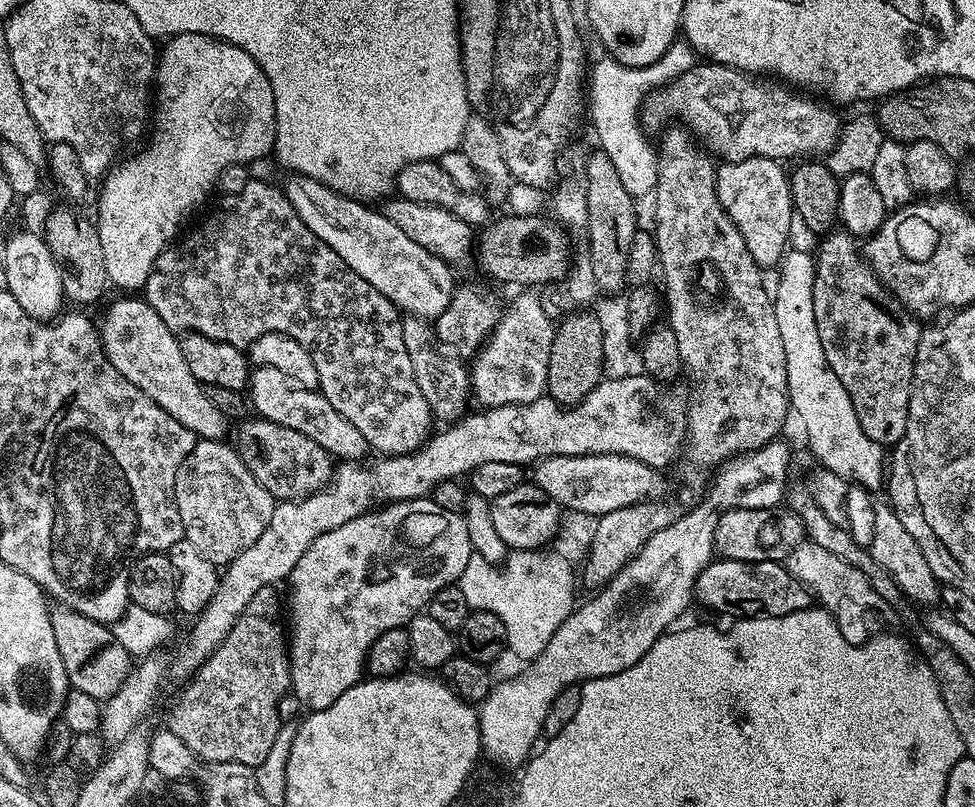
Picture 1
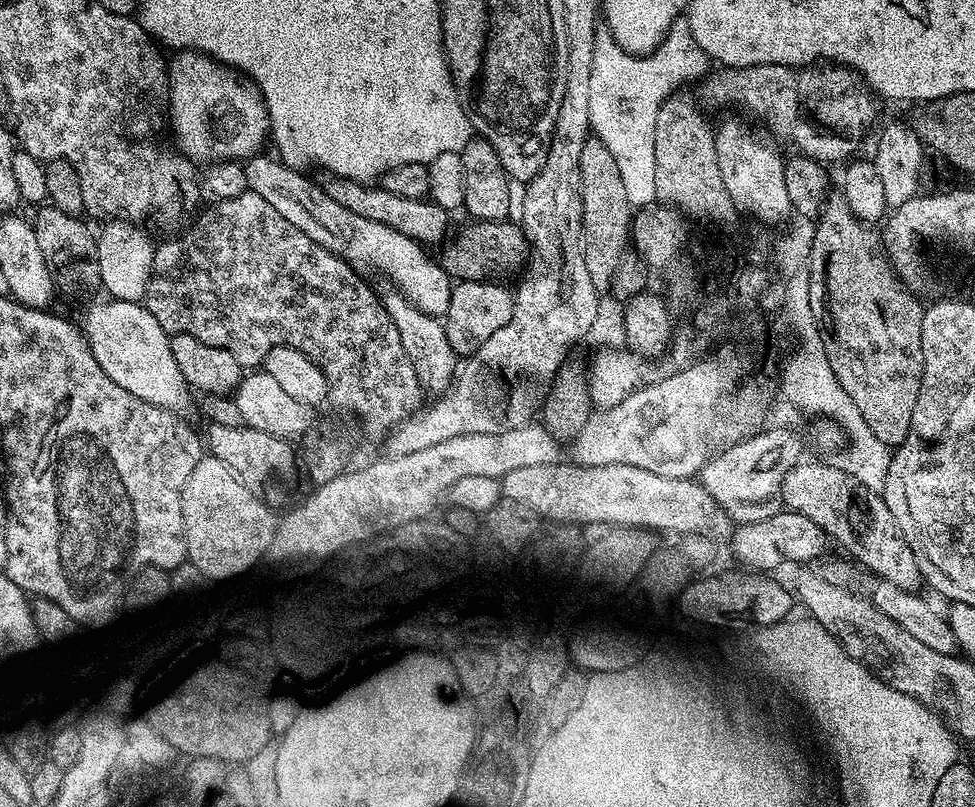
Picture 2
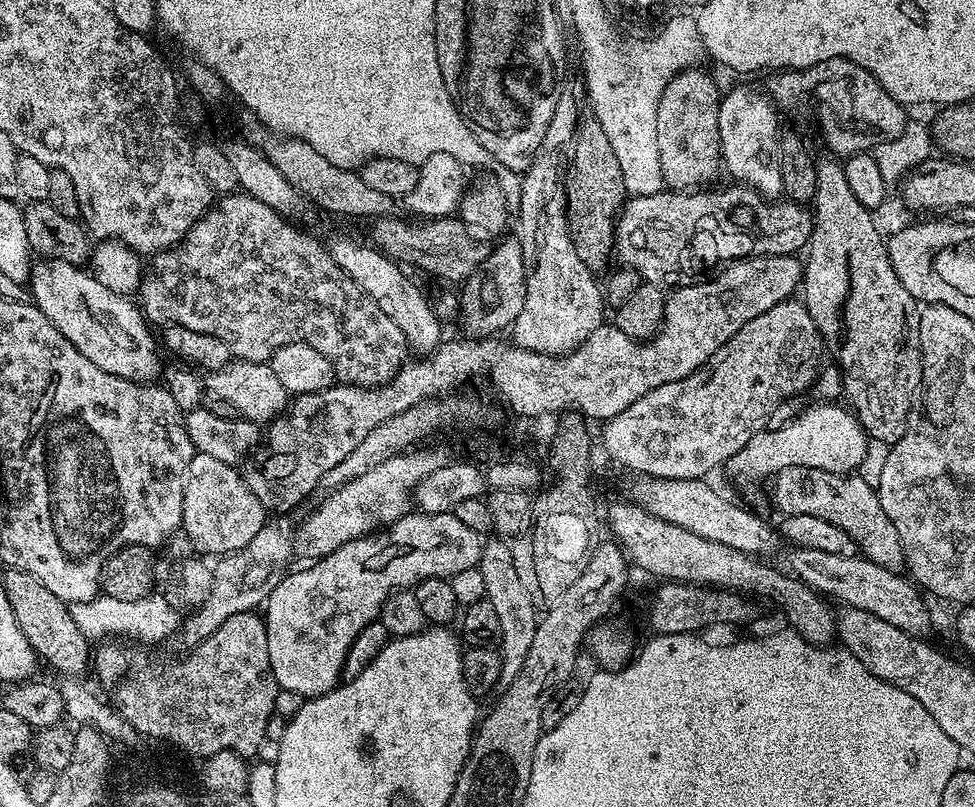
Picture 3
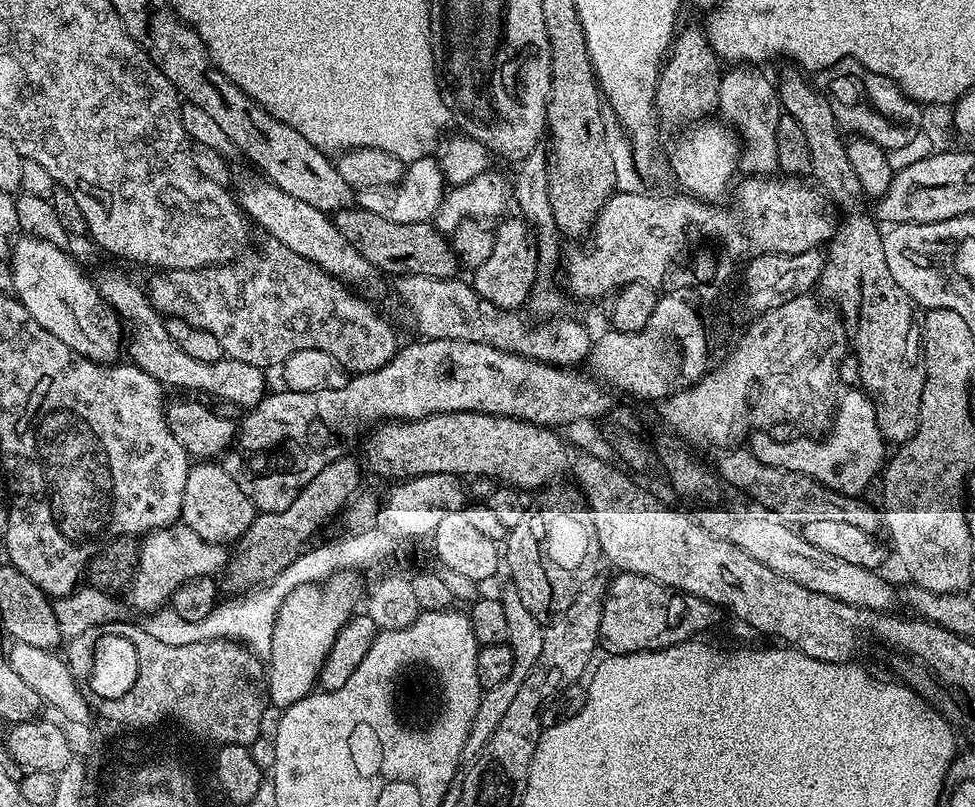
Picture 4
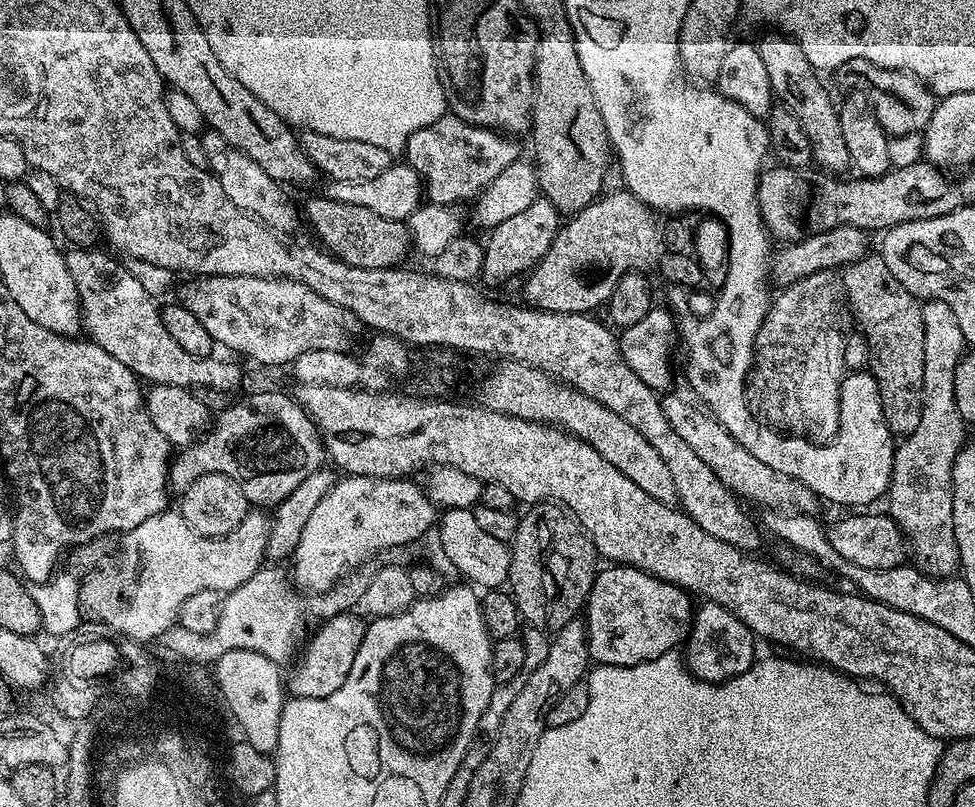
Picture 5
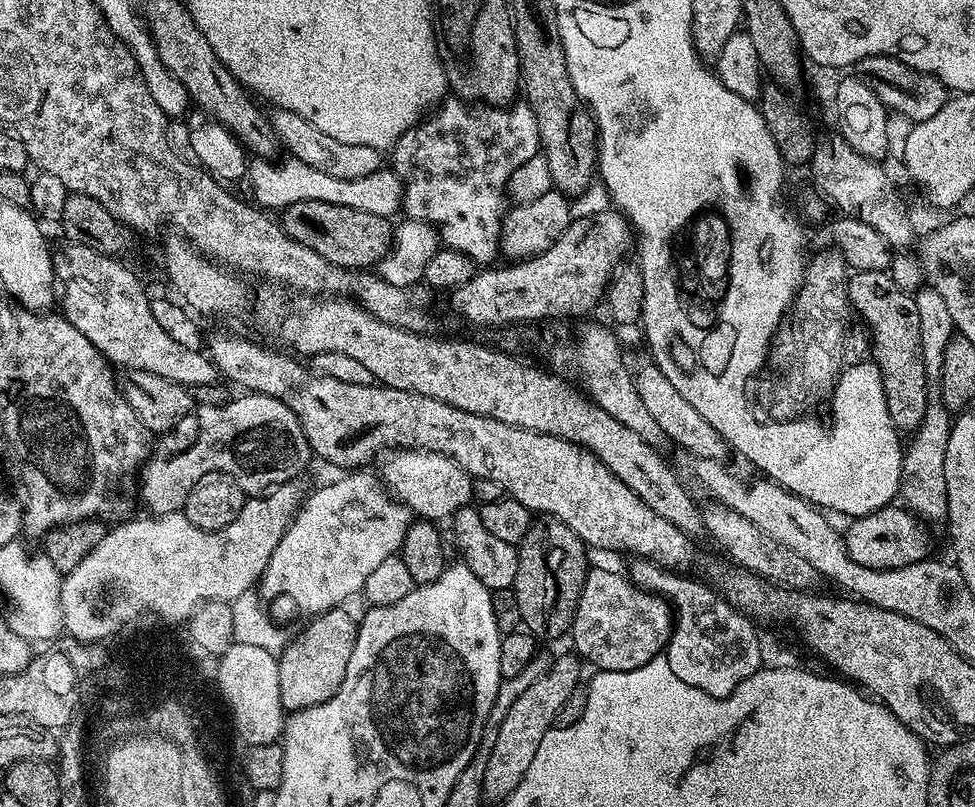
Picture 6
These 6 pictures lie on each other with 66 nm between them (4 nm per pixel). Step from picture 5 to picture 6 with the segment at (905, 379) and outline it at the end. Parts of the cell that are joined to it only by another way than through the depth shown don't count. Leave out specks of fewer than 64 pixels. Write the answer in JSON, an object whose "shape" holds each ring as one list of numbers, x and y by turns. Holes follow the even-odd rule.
{"shape":[[878,270,853,271,848,281,848,297,856,315,867,325,870,356,882,374,890,422,894,422,894,426,901,433,915,433,930,403,928,397,930,377,926,374,924,365,916,297,911,291,900,289,887,271]]}

